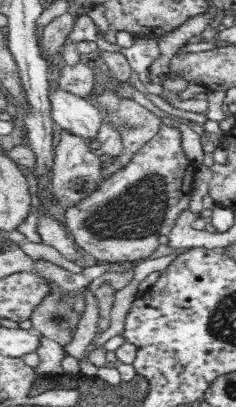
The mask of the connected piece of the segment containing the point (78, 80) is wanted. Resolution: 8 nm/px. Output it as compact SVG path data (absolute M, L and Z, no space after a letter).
M83 57L75 66L63 62L60 66L59 88L79 97L88 97L97 85L95 70L88 66L88 58Z

